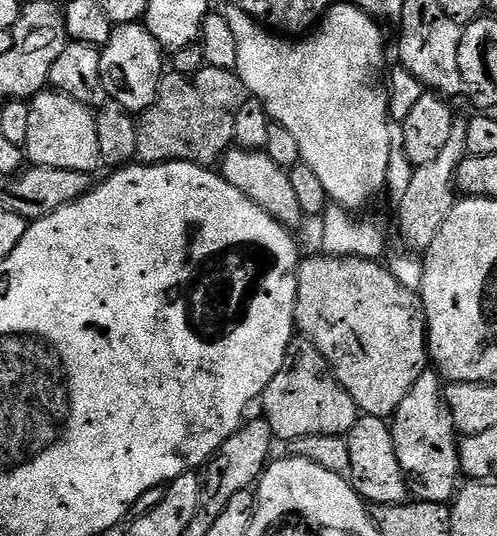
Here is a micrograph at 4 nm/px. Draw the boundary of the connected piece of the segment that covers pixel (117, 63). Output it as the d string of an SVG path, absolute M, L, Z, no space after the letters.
M142 22L118 24L112 30L109 41L101 48L99 60L103 84L110 102L121 105L121 109L136 117L155 104L165 78L165 55Z

